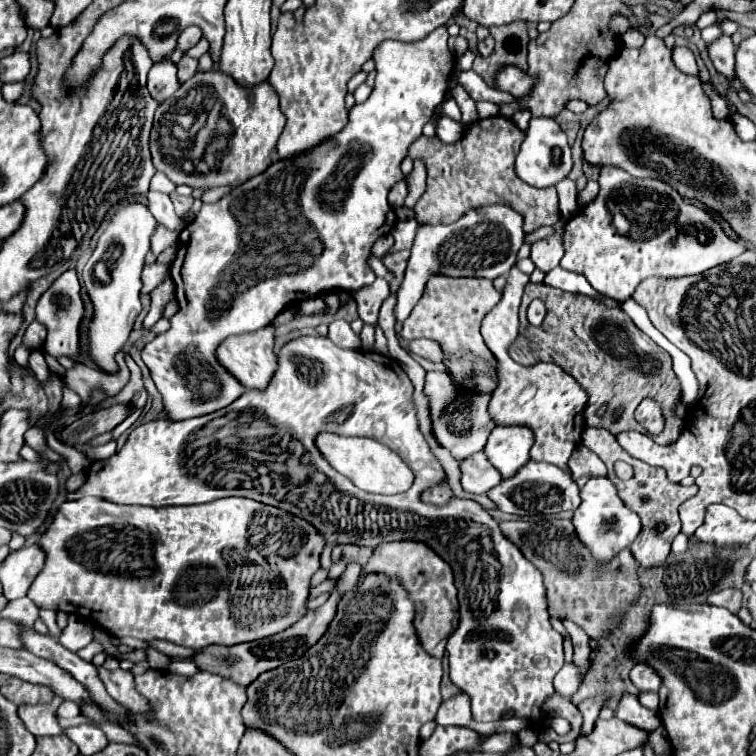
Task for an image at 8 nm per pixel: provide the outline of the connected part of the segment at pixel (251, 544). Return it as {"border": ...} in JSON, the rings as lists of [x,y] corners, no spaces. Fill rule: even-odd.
{"border":[[[83,497],[79,501],[65,501],[57,509],[47,531],[39,535],[37,543],[45,549],[45,567],[27,591],[27,597],[35,605],[77,613],[89,621],[97,621],[97,625],[115,637],[129,635],[141,641],[165,639],[191,649],[201,649],[211,643],[235,645],[257,641],[295,625],[307,613],[315,561],[319,561],[325,547],[323,535],[319,535],[319,531],[305,519],[245,497],[225,497],[203,505],[159,509],[115,505],[99,497]],[[227,551],[251,555],[255,563],[267,567],[271,579],[283,583],[283,591],[287,591],[287,611],[283,611],[283,615],[271,615],[271,619],[259,619],[259,623],[247,623],[247,627],[231,615],[231,591],[227,591],[227,583],[231,583],[231,567],[227,563]]]}

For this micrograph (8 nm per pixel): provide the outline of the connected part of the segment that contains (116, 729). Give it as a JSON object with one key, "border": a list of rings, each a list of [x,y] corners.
{"border":[[[105,722],[102,725],[98,725],[98,727],[104,731],[109,741],[139,745],[139,742],[131,733],[118,725]]]}

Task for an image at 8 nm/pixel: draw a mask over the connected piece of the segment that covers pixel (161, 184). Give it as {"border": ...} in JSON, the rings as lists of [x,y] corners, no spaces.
{"border":[[[155,173],[153,175],[153,179],[151,179],[151,187],[149,187],[151,191],[163,191],[163,193],[167,193],[167,195],[171,195],[171,193],[175,193],[175,189],[177,189],[177,185],[165,175],[165,173]]]}

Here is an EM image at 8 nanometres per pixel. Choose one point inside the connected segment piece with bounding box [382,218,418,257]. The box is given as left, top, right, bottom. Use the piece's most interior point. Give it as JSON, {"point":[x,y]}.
{"point":[404,232]}

